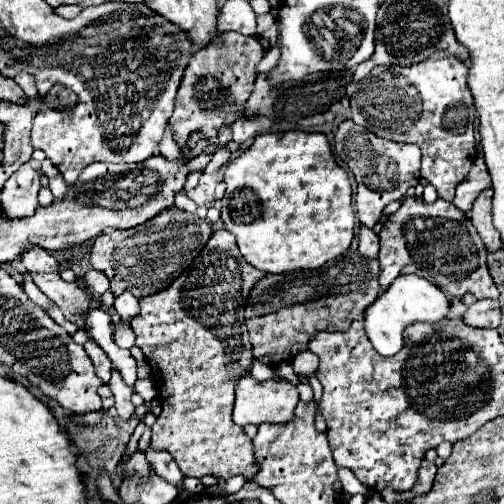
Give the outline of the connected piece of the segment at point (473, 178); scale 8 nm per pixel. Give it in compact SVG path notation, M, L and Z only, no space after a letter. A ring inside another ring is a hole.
M477 159L469 171L469 175L459 183L457 187L457 195L453 199L453 203L461 209L461 211L469 211L475 197L483 191L491 187L491 177L489 177L489 171L485 167L485 161L483 159Z

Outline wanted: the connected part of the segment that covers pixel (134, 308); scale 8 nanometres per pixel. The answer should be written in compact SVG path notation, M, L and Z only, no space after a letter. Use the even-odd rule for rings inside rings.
M125 291L115 299L115 311L123 323L129 323L139 313L139 301L129 291Z

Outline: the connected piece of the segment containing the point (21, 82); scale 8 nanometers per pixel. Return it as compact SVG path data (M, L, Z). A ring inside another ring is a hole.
M19 73L19 75L15 77L15 81L17 81L17 85L23 89L25 97L35 97L35 95L37 95L37 87L35 87L33 75L29 75L29 73Z

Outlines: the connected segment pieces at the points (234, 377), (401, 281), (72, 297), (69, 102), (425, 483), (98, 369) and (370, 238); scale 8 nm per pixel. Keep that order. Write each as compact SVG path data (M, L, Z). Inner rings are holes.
M213 231L193 265L185 269L167 289L151 297L143 297L141 313L131 321L131 329L137 337L135 345L143 351L151 367L151 379L163 405L163 411L151 429L153 435L149 447L171 453L185 477L213 475L227 481L233 475L251 479L257 473L253 443L245 435L243 427L233 423L231 411L237 381L241 381L241 375L249 375L249 365L253 363L253 345L245 327L245 305L253 285L261 281L261 277L265 277L265 273L253 269L253 265L241 257L235 237L229 231Z
M399 275L391 283L391 287L365 309L365 333L369 341L373 343L373 347L381 355L389 357L389 355L395 355L405 345L403 331L409 325L419 323L419 321L421 323L443 321L447 319L449 309L451 309L451 303L437 285L417 275Z
M33 273L33 283L61 309L61 313L83 329L83 313L89 309L93 295L77 287L77 283L65 283L59 273Z
M53 85L51 91L47 93L47 105L53 107L53 109L63 109L63 107L73 107L77 103L77 95L63 87L63 85Z
M423 461L423 463L421 463L421 467L419 467L417 483L413 485L413 489L411 489L409 493L401 493L401 499L413 499L415 495L421 495L421 493L429 493L429 489L433 487L433 479L435 479L435 473L437 473L437 467L435 467L435 463Z
M87 341L85 345L85 351L87 351L87 355L91 357L91 361L93 361L93 365L95 365L95 373L97 373L97 377L103 381L103 383L109 383L109 377L111 377L111 373L113 373L113 367L111 367L111 361L109 361L109 357L103 353L103 349L95 343L95 341Z
M361 227L359 231L359 253L361 257L369 259L375 259L379 255L379 237L367 227Z

